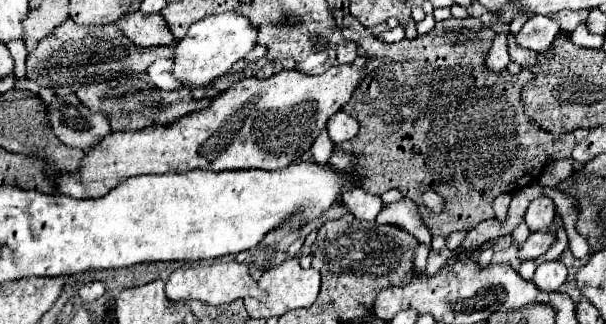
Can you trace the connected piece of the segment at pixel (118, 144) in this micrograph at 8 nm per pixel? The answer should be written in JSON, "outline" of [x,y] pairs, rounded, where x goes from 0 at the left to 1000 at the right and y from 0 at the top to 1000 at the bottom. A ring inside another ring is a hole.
{"outline":[[[632,182],[602,207],[559,201],[523,238],[480,213],[444,244],[398,244],[348,306],[342,330],[302,355],[282,386],[177,417],[144,466],[130,528],[97,534],[94,577],[104,602],[144,614],[177,602],[203,552],[223,540],[305,534],[315,522],[467,522],[497,497],[540,367],[579,306],[596,244],[629,194]]]}

